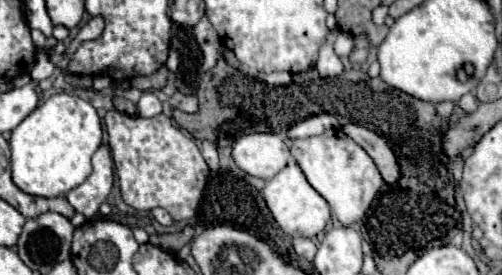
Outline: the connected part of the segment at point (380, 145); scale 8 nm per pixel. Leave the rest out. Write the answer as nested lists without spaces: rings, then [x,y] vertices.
[[[346,125],[342,129],[374,159],[382,179],[388,185],[394,185],[394,181],[398,181],[398,177],[402,177],[402,167],[398,165],[396,153],[382,135],[366,129],[366,127],[360,127],[360,125]]]

